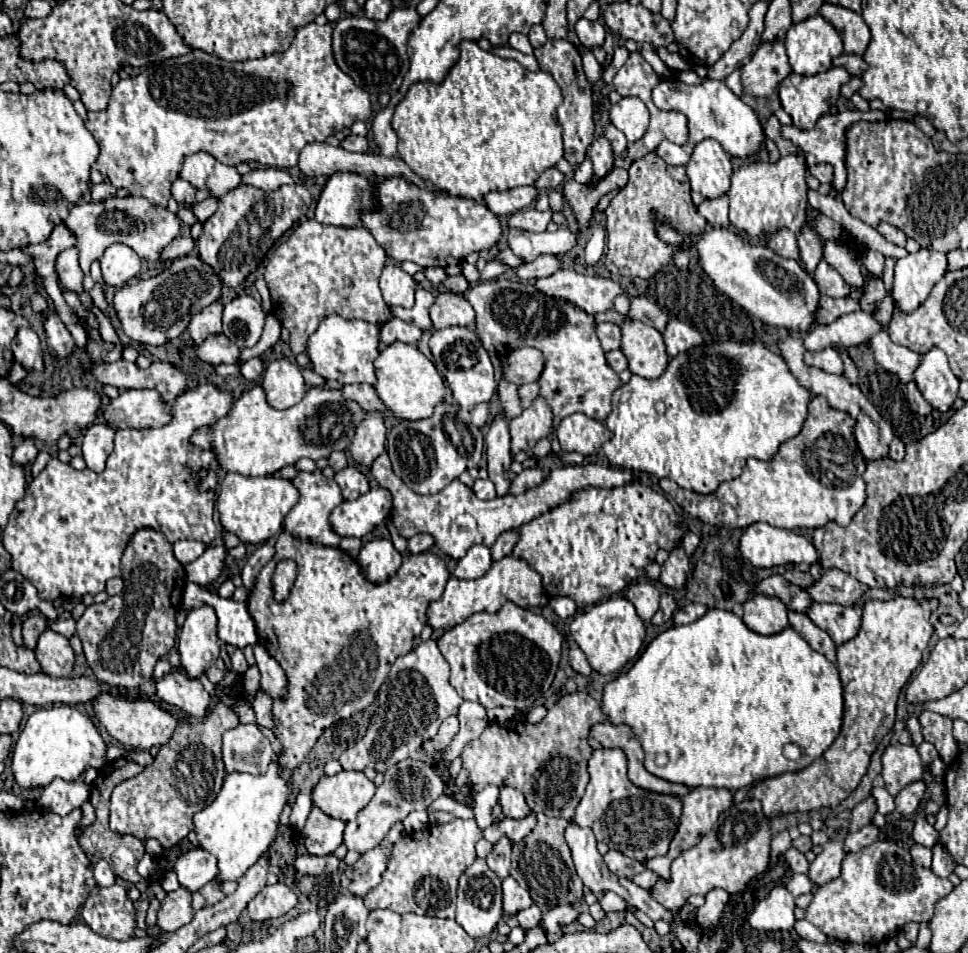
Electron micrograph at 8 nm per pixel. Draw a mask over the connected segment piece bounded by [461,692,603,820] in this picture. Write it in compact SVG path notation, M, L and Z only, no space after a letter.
M573 692L563 696L535 726L521 720L489 724L479 738L463 748L463 766L469 770L469 780L475 790L483 790L487 784L499 788L515 786L525 794L531 810L571 820L589 782L587 762L593 752L587 744L589 728L601 720L603 712L599 702L587 692Z

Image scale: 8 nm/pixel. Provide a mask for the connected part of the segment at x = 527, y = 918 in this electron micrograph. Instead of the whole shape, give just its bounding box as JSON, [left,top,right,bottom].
[517,904,541,930]

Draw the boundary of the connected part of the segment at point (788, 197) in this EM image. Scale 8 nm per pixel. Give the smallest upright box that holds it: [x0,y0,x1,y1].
[729,150,807,240]

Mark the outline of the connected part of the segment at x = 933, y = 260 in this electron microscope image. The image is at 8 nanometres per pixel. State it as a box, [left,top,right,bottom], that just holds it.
[893,248,947,310]

